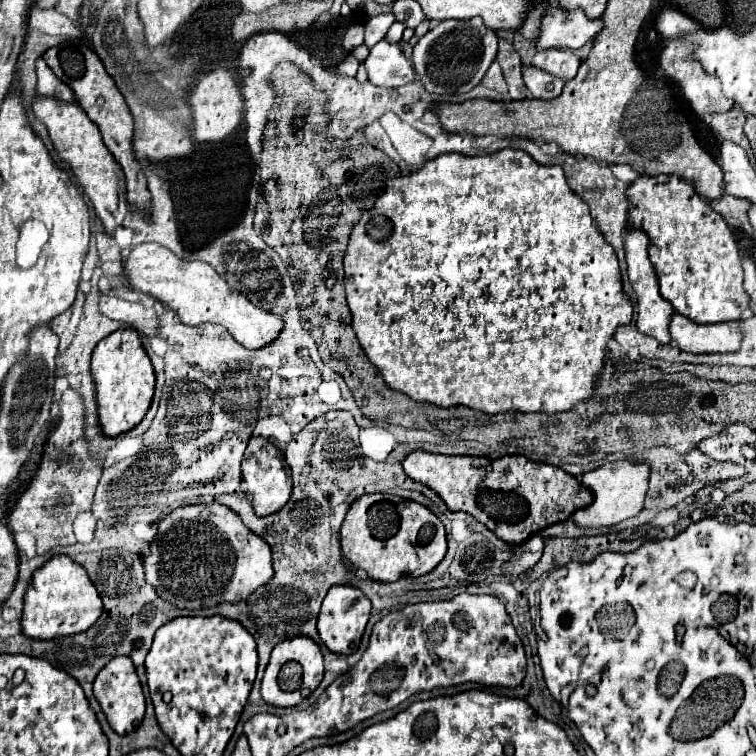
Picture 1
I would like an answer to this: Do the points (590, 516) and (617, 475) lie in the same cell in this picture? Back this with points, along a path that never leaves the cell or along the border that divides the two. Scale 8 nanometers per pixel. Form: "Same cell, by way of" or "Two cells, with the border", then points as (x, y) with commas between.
Same cell, by way of (612, 496)

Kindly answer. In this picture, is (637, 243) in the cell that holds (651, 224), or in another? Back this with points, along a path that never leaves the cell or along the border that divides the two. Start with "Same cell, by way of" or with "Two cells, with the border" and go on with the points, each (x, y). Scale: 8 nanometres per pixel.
Two cells, with the border (628, 226), (643, 232), (648, 237), (648, 240), (650, 240), (649, 257), (657, 272), (661, 297), (668, 301), (676, 312)

